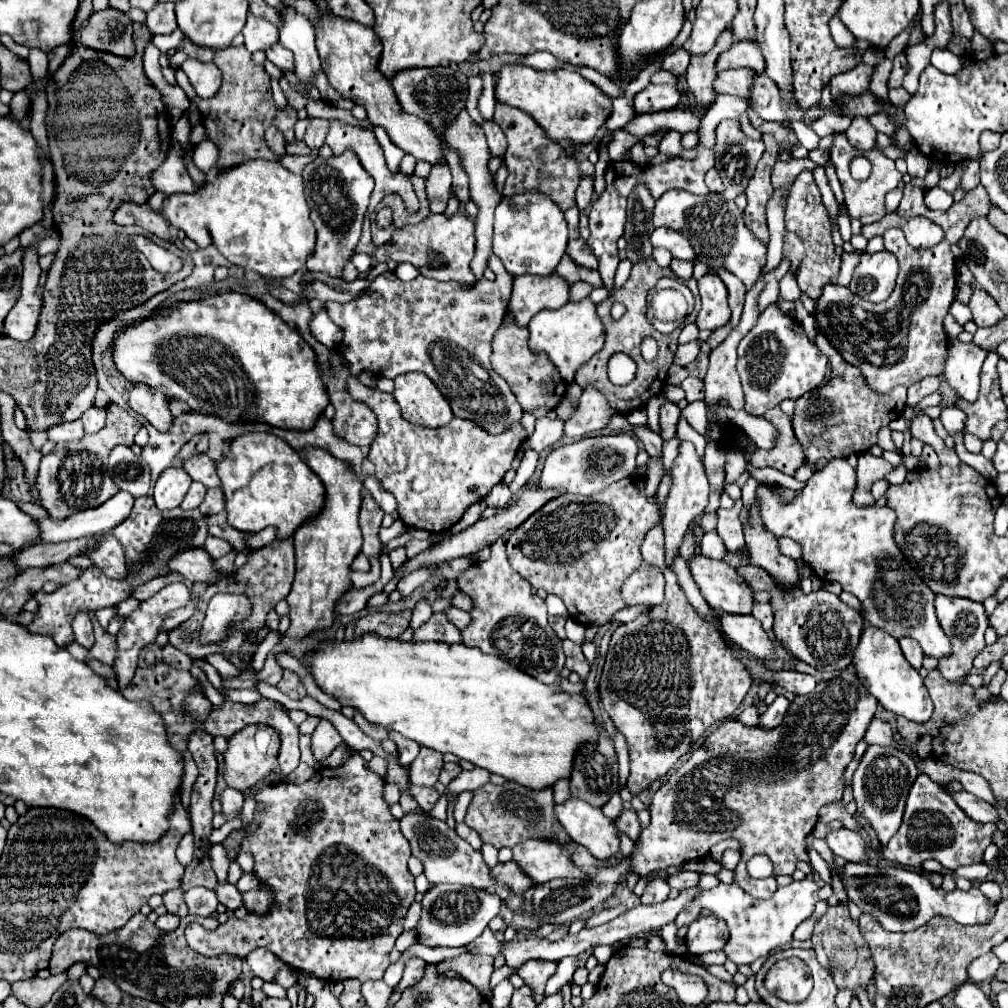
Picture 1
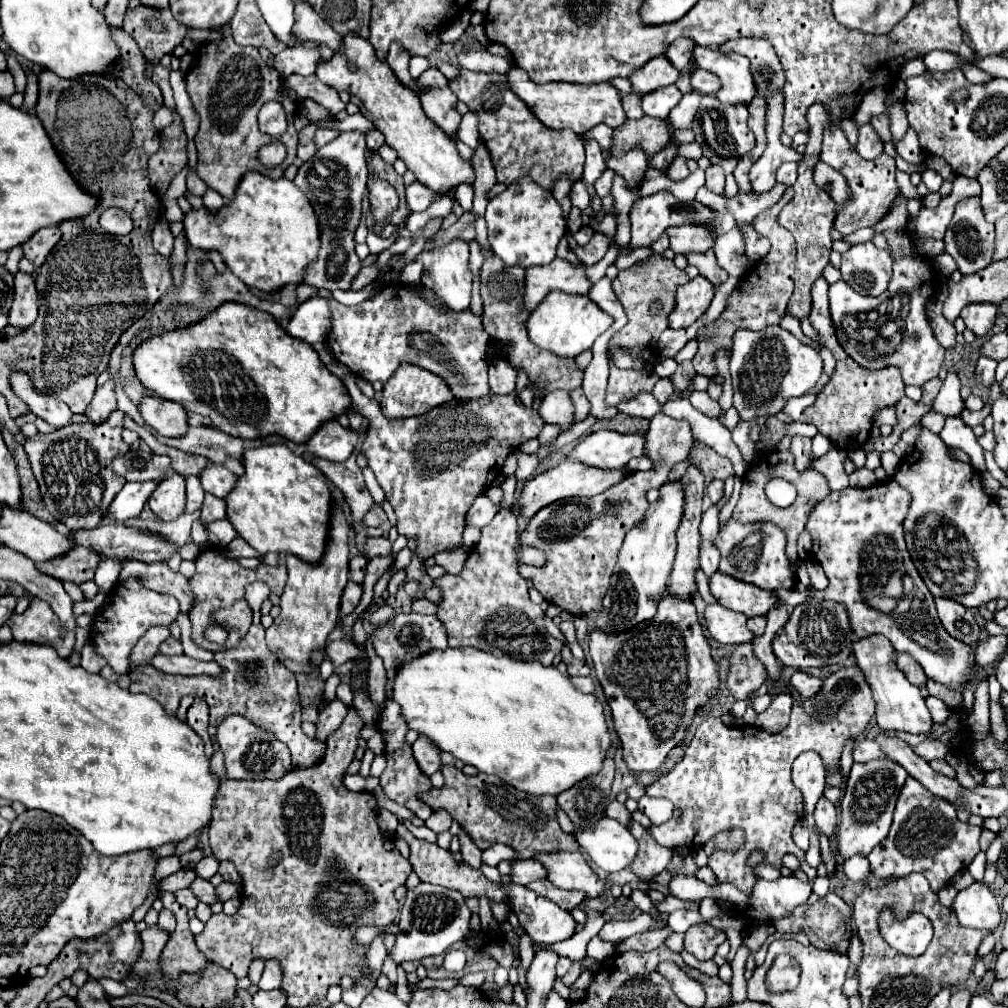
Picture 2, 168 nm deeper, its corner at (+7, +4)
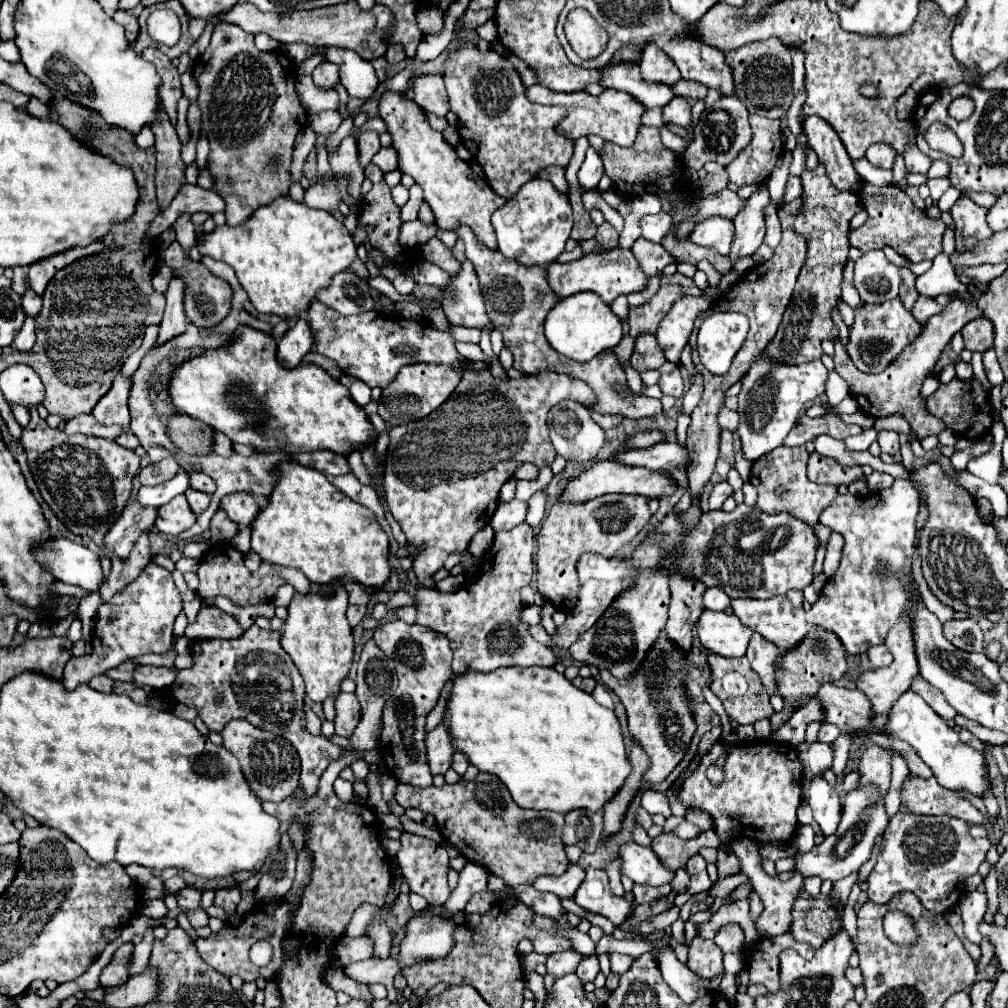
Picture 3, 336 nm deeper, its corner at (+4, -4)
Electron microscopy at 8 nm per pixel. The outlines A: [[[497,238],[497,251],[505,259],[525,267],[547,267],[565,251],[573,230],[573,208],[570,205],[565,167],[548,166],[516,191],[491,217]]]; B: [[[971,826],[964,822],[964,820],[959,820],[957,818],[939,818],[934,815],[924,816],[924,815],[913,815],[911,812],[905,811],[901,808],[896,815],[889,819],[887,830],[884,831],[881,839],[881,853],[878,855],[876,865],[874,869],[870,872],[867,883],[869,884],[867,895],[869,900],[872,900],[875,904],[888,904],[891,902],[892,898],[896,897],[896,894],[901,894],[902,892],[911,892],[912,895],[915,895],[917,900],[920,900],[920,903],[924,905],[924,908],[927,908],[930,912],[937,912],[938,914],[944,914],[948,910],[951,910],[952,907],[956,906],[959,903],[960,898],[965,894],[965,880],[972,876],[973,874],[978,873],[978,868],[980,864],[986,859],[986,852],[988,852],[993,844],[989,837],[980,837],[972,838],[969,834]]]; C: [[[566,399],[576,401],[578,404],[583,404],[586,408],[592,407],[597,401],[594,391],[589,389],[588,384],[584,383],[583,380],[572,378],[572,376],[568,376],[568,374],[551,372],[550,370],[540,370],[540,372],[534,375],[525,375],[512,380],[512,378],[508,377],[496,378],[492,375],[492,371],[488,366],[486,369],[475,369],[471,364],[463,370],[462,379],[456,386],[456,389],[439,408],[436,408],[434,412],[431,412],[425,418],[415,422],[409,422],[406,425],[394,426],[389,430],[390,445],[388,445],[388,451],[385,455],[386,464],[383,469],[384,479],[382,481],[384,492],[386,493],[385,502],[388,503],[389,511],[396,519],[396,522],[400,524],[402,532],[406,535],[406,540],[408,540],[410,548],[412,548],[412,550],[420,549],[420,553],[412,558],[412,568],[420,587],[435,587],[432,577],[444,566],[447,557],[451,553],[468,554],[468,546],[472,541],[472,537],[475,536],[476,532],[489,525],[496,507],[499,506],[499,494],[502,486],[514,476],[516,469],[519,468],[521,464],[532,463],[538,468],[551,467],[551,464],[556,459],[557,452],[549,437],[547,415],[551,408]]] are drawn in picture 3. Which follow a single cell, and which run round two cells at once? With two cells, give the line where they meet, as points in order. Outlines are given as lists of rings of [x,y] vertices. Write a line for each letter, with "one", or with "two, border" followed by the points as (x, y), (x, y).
A: two, border (537, 177), (547, 179), (568, 197)
B: one
C: one

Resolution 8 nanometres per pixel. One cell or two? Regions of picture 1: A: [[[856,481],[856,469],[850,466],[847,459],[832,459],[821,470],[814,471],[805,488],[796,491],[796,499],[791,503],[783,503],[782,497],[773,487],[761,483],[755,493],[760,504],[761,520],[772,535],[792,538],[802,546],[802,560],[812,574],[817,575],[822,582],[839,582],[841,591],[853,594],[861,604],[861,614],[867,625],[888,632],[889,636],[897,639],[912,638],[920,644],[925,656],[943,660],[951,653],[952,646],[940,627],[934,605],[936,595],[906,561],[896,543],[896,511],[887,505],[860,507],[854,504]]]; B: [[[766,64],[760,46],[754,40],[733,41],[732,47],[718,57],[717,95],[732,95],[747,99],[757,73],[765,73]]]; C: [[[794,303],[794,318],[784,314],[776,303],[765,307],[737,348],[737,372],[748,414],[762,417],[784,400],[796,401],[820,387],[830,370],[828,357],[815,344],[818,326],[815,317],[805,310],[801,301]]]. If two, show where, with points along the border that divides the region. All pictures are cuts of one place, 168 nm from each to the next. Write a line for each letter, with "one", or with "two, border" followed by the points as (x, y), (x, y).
A: one
B: two, border (757, 72), (747, 67), (739, 67), (723, 69), (717, 73)
C: two, border (794, 318), (803, 332), (814, 343)

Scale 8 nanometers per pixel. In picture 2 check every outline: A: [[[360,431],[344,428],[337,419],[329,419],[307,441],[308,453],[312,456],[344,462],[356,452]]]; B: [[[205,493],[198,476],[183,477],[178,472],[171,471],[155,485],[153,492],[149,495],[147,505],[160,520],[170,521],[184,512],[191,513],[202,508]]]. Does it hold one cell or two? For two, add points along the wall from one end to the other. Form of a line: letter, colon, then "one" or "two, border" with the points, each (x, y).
A: one
B: two, border (185, 477), (185, 494), (184, 511)

